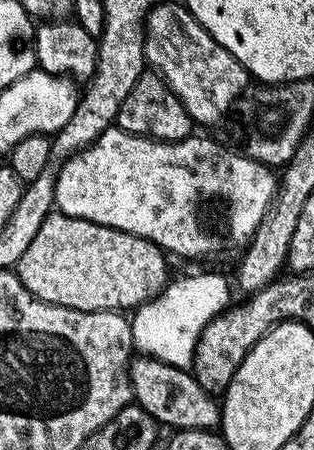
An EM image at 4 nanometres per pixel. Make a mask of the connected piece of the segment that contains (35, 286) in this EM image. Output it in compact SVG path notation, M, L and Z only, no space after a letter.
M55 211L46 216L40 231L36 231L28 251L18 260L16 272L33 297L53 305L80 311L133 311L166 288L166 260L167 254L148 239Z

